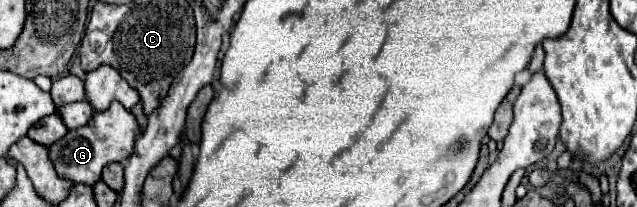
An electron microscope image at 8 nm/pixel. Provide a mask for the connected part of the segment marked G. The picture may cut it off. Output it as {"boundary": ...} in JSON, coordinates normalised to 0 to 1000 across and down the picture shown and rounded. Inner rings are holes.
{"boundary":[[[176,493],[176,512],[163,541],[151,541],[148,570],[138,589],[138,609],[107,628],[107,647],[78,705],[78,763],[88,802],[88,831],[97,860],[107,860],[119,889],[151,889],[157,870],[157,841],[163,802],[176,783],[195,792],[201,754],[210,725],[214,657],[220,638],[214,560],[198,531],[188,493]]]}

